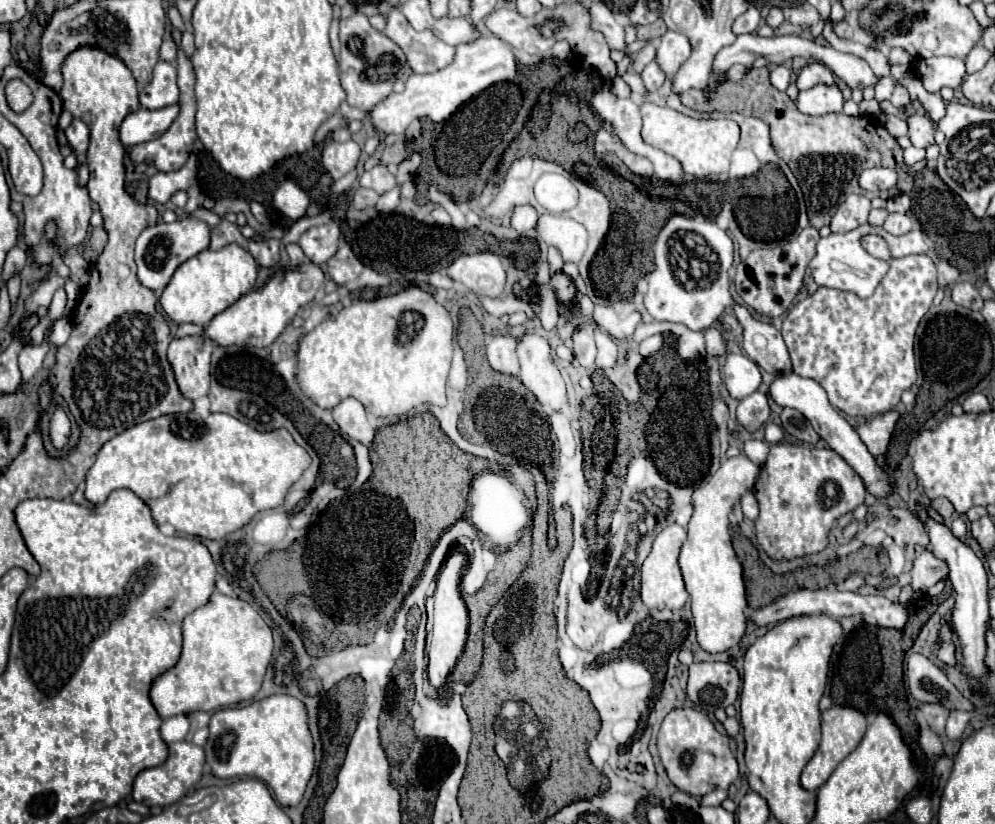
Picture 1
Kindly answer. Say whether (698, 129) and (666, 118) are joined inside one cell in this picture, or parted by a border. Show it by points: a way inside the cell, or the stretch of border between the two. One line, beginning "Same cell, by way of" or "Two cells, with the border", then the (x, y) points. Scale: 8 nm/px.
Same cell, by way of (682, 121)

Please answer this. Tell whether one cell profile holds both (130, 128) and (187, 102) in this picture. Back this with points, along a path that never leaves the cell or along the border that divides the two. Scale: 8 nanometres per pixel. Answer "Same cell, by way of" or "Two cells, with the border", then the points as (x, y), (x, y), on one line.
Two cells, with the border (127, 149), (138, 144), (151, 142), (162, 136), (170, 128), (175, 117), (178, 117), (178, 103)

